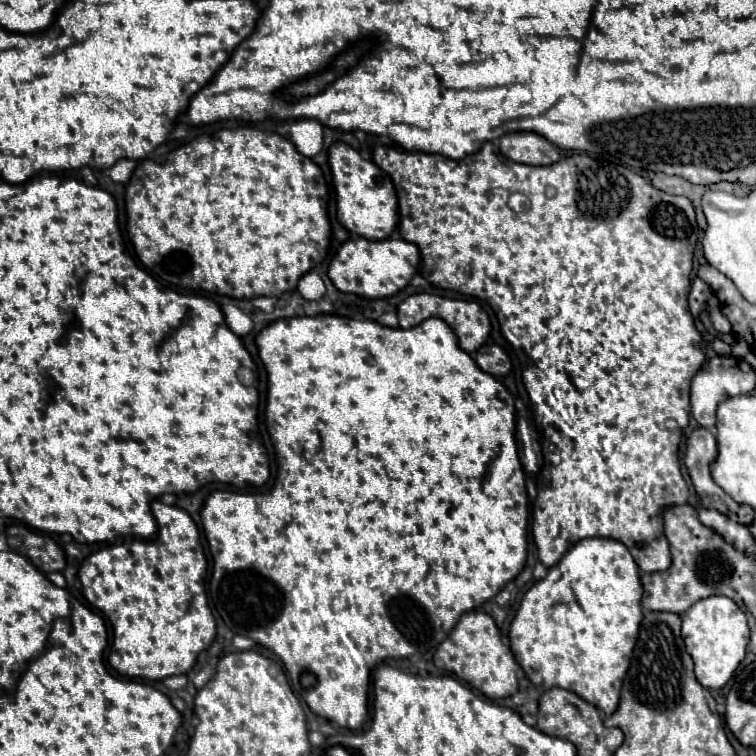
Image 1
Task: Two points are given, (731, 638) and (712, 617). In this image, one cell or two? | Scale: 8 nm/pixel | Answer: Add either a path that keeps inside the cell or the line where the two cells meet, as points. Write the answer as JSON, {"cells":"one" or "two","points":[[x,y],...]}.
{"cells":"one","points":[[714,631]]}

